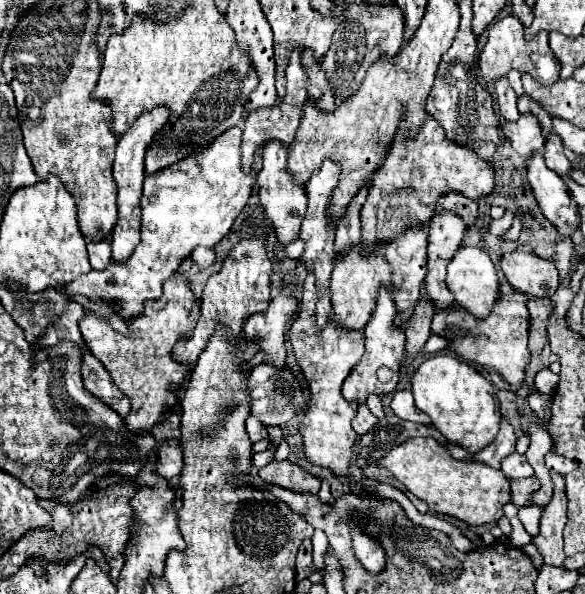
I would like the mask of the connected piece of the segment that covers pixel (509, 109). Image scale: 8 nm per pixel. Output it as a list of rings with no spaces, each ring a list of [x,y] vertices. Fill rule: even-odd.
[[[508,78],[496,80],[496,102],[498,102],[498,112],[506,122],[516,122],[518,120],[518,108],[516,108],[516,94],[508,84]]]

